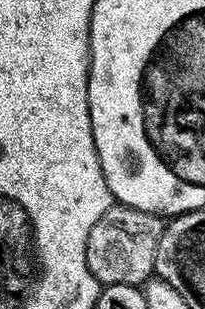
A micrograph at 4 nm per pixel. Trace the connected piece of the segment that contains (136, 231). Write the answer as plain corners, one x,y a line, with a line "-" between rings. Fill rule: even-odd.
114,205
98,217
90,237
86,241
86,265
101,285
134,285
140,287
153,278
158,257
158,245
162,241
165,220
142,209

